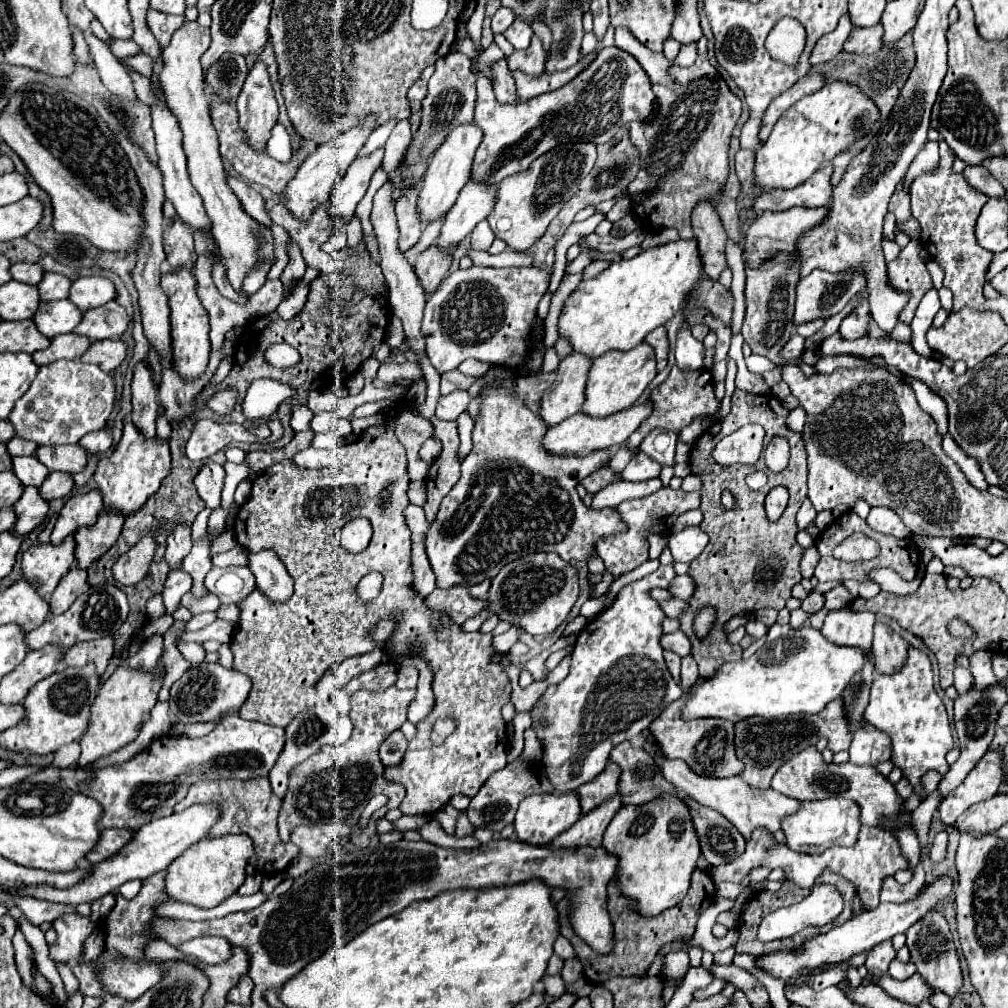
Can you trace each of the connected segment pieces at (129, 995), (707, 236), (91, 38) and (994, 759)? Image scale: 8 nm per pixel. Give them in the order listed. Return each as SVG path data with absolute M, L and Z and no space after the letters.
M108 961L102 965L100 981L106 991L120 995L128 1001L138 999L146 989L158 983L162 969L156 963L132 963L132 961Z
M700 201L692 211L692 229L698 240L704 273L710 279L718 279L726 267L726 233L716 209L710 201Z
M84 31L84 39L88 43L90 55L94 59L94 65L98 69L98 75L100 75L102 83L106 85L106 89L110 93L114 93L116 97L122 97L122 99L134 103L136 91L134 91L130 73L120 65L120 61L108 51L104 41L100 41L96 35L92 35L90 31Z
M990 749L968 777L940 803L938 817L944 825L952 825L970 805L990 799L998 793L1004 781L1004 755L1000 749Z

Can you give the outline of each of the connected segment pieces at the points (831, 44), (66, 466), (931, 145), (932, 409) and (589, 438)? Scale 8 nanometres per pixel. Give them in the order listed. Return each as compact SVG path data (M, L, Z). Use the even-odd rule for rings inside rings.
M848 13L838 21L838 27L832 31L832 33L826 33L818 39L816 47L812 49L812 55L810 55L810 63L816 65L816 63L824 63L824 61L830 61L834 55L838 55L842 51L842 45L846 41L846 37L850 35L852 31L852 21L848 17Z
M56 445L38 447L36 459L50 471L62 471L76 475L86 467L86 451L80 445Z
M928 141L928 145L916 155L916 159L912 161L904 181L902 181L902 187L908 189L912 185L912 181L922 175L922 173L932 173L938 165L938 143L936 141Z
M906 377L904 381L914 387L920 407L934 417L934 421L938 425L938 433L944 435L948 431L948 407L946 407L946 401L936 391L932 391L926 383L922 383L920 379Z
M646 399L644 403L638 403L638 405L626 407L614 415L608 415L608 417L590 417L588 413L580 411L580 413L574 413L572 417L568 417L566 421L550 427L542 445L556 455L576 455L576 457L584 457L596 449L618 447L638 429L638 425L642 421L646 421L650 417L650 413L652 413L652 401L650 399Z

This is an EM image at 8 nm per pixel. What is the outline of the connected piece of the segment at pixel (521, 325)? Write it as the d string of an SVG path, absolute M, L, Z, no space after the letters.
M470 267L450 273L440 287L430 295L424 307L422 319L422 337L426 341L426 353L438 373L456 369L464 359L478 359L484 363L500 365L512 373L524 371L530 355L534 319L538 303L548 289L550 273L536 267Z

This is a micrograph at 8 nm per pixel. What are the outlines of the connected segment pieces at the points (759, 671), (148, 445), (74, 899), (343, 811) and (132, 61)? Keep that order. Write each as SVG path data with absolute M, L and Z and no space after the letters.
M774 623L768 629L766 643L750 657L732 661L700 685L682 715L686 719L720 717L738 721L742 717L786 717L794 713L820 713L830 701L840 699L852 677L862 671L872 653L860 647L830 643L820 629L804 623L798 629Z
M126 415L124 419L124 435L118 443L118 447L114 449L114 453L110 457L104 457L98 461L96 473L94 473L94 481L96 487L102 491L104 495L104 507L112 507L122 511L124 515L138 511L144 501L158 491L162 479L170 473L170 447L168 447L168 439L162 437L154 437L148 439L140 433L140 429L132 423L132 415Z
M200 803L186 807L182 813L172 813L162 819L154 819L148 825L144 825L134 839L110 861L102 861L94 865L94 877L90 881L84 881L82 885L74 885L74 889L50 889L50 887L26 887L26 889L16 889L18 893L26 893L30 897L42 897L46 901L54 903L66 903L66 905L78 905L78 903L92 903L108 893L114 893L122 883L130 879L146 879L152 873L158 873L166 869L180 853L184 853L190 845L196 841L204 839L212 825L220 819L222 811L218 803Z
M388 687L384 691L364 691L364 689L360 689L358 693L352 695L350 719L352 719L354 731L352 731L352 737L348 739L348 743L344 743L340 747L322 747L316 753L316 761L314 761L314 757L310 757L310 761L304 761L304 765L298 765L298 769L294 769L294 773L290 773L290 787L288 787L288 793L284 797L284 805L280 809L280 817L278 817L278 835L284 843L288 843L290 831L296 825L326 823L326 821L334 819L334 821L348 821L356 827L358 817L362 813L362 809L358 809L358 807L366 807L366 803L376 793L384 793L388 797L388 809L400 807L400 803L404 799L404 789L402 789L402 785L384 781L384 777L382 777L384 765L378 757L378 749L380 749L382 741L390 733L400 729L402 723L408 719L408 705L414 701L414 695L416 695L416 689L396 689L396 687Z
M142 52L134 56L121 58L120 60L144 77L150 78L153 73L155 61Z

